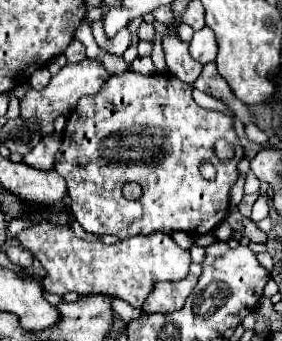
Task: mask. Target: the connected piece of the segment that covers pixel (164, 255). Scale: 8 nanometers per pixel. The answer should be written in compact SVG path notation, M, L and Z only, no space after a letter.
M39 223L35 227L23 229L17 235L19 243L25 245L45 267L47 275L43 277L43 289L47 293L55 293L55 295L65 295L67 291L75 291L79 295L87 295L87 293L107 293L107 295L115 295L121 297L123 301L131 303L133 307L141 307L145 297L149 295L149 291L155 287L155 283L159 281L179 281L189 273L189 265L191 265L191 257L189 251L181 249L171 237L163 235L163 233L151 233L151 235L139 235L139 237L129 237L125 241L119 241L115 245L105 245L103 241L85 241L79 239L69 225L55 225L55 223Z

